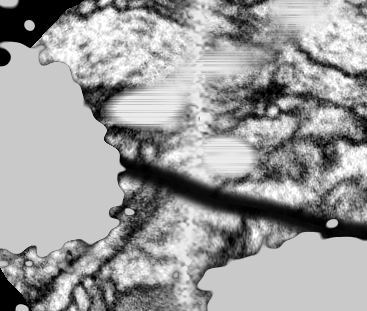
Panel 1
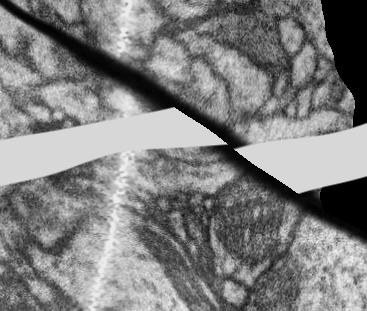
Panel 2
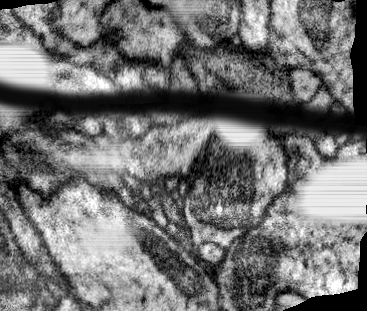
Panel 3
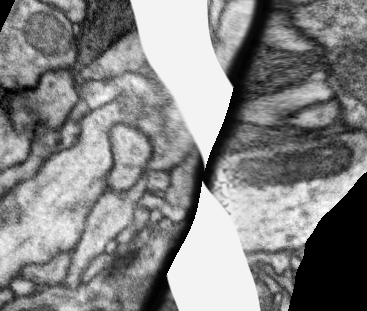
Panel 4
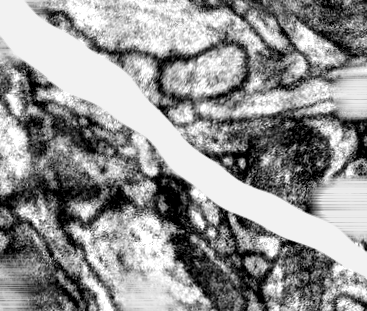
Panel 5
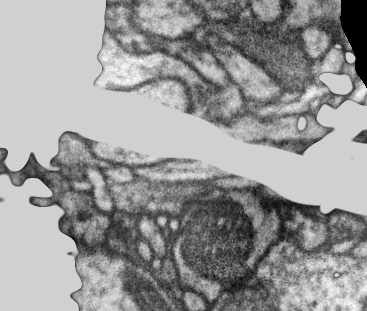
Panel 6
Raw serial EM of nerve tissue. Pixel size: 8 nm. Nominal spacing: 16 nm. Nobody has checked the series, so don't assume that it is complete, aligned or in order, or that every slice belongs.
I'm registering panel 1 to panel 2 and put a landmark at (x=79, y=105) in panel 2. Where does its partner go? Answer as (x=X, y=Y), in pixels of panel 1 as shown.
(x=260, y=131)

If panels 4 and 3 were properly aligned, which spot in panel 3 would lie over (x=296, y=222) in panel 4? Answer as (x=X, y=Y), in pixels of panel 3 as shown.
(x=127, y=301)

